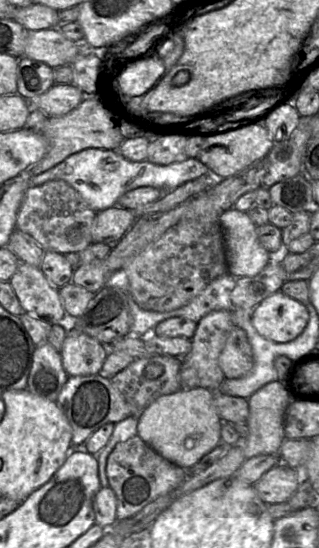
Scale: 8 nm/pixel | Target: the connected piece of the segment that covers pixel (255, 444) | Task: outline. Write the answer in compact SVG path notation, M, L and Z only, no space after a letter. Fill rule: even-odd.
M276 380L267 383L248 399L249 417L248 425L250 434L241 441L246 459L258 455L278 455L280 446L284 442L284 418L286 409L291 401L282 381Z

